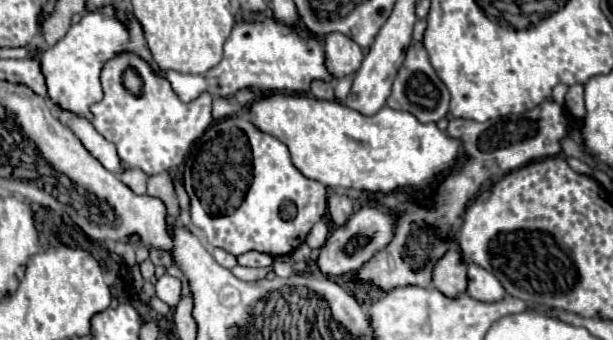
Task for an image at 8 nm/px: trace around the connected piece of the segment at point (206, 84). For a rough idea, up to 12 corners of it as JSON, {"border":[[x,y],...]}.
{"border":[[274,19],[236,23],[224,59],[166,71],[182,101],[308,93],[332,81],[320,39]]}

